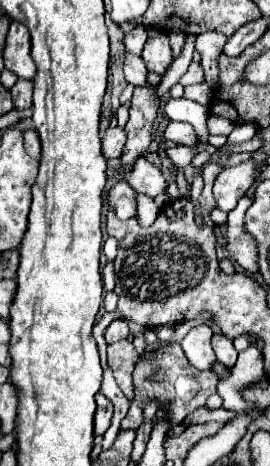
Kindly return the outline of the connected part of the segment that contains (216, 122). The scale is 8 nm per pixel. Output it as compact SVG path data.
M208 117L208 133L212 133L212 135L230 135L232 129L234 129L232 121L222 119L222 117Z

